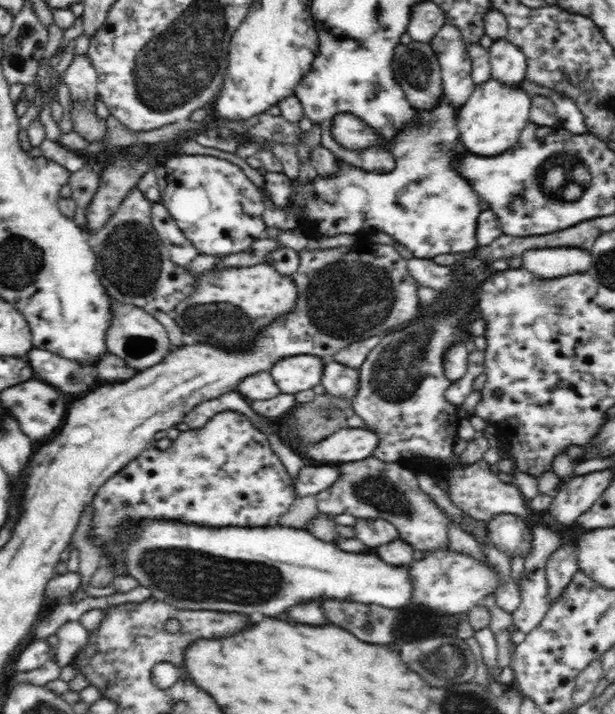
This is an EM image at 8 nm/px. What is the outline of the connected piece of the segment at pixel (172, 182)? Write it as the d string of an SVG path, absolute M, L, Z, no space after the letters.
M179 154L169 158L165 167L167 186L161 203L199 254L223 258L248 251L256 240L269 238L262 219L263 193L237 164L211 155Z

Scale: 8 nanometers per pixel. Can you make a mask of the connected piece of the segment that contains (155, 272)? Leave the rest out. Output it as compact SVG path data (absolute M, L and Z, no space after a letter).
M134 188L125 196L118 211L99 228L88 242L96 255L96 274L107 294L122 304L133 304L148 314L172 310L196 288L196 279L187 268L174 264L151 223L152 203Z

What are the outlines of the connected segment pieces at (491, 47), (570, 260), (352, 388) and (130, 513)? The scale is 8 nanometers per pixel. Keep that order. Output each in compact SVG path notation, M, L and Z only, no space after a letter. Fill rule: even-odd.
M500 38L485 43L491 63L491 78L506 85L521 87L526 79L527 58L516 44Z
M532 248L522 256L523 267L542 280L562 278L576 272L587 272L592 265L588 251L562 248Z
M325 359L324 374L321 384L332 396L339 396L350 401L360 386L360 373L354 368Z
M226 410L212 416L202 428L181 431L165 450L157 447L144 449L102 484L91 501L90 533L94 539L102 541L103 549L114 544L121 526L128 521L180 521L214 528L271 527L279 524L280 516L296 497L290 475L270 446L268 437L246 415Z

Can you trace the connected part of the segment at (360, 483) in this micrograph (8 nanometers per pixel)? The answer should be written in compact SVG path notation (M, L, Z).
M374 456L338 464L340 476L326 490L318 492L316 504L323 514L352 514L358 519L387 520L398 529L398 536L414 549L432 552L448 546L448 517L423 492L412 470L397 462L384 462Z

